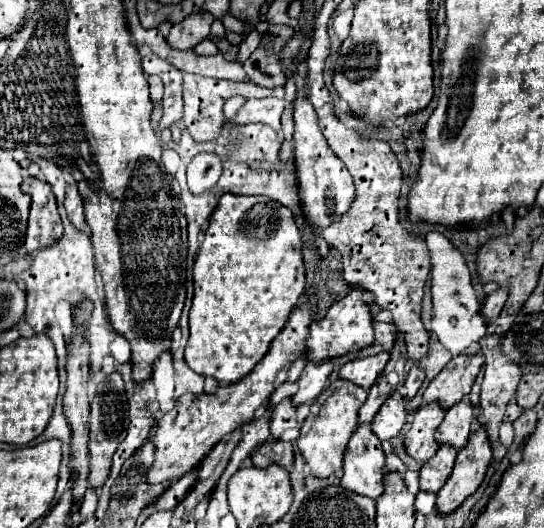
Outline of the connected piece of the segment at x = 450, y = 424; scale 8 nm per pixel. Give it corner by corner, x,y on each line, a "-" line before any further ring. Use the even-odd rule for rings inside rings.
468,400
454,404
446,412
442,424
436,430
436,442
454,446
456,450
464,448
468,442
472,420
474,420
474,414
472,414
472,404

